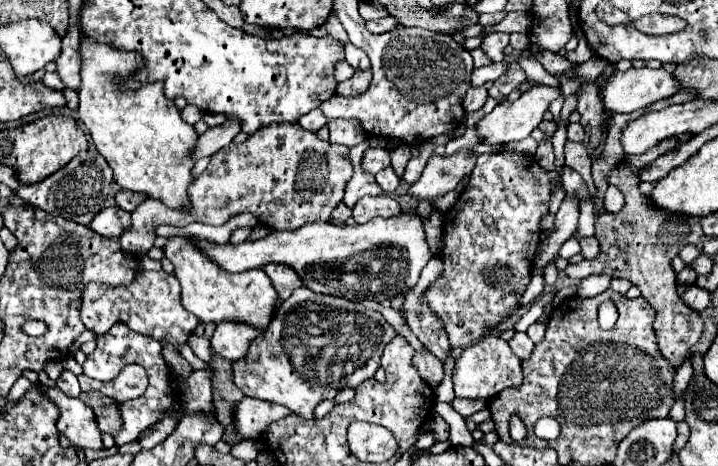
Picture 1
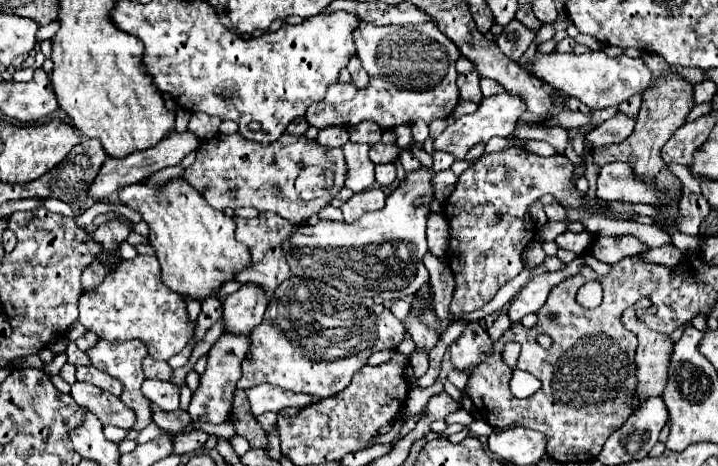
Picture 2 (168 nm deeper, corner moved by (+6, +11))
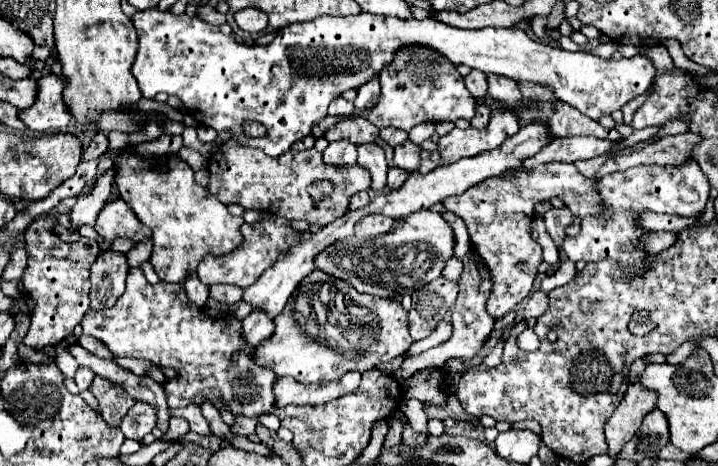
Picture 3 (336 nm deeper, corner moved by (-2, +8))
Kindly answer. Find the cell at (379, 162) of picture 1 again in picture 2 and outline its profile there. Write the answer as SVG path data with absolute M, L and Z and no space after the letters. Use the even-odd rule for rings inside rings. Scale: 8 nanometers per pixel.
M377 143L371 147L371 161L377 165L377 163L395 163L399 161L399 155L401 155L401 149L397 147L397 143Z

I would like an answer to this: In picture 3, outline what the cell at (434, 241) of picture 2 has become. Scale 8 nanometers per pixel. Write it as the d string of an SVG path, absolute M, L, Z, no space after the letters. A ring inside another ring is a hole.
M443 276L429 282L421 292L413 292L413 308L409 312L409 332L413 340L423 340L437 328L447 308L455 304L457 292L459 284Z

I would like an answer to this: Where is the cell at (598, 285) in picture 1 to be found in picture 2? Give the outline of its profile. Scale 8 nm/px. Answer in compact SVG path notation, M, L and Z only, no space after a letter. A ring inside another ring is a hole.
M635 235L621 237L599 237L591 249L591 255L603 263L617 263L627 255L639 255L649 247Z

